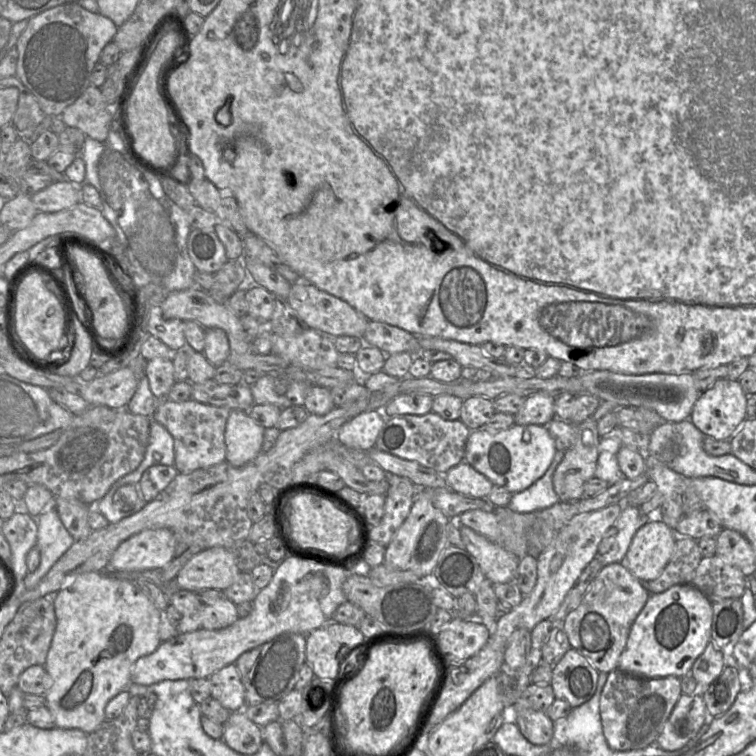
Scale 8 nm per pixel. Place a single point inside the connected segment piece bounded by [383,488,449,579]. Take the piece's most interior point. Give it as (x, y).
(416, 546)

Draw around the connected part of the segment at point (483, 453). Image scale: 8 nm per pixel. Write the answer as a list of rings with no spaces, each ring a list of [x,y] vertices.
[[[514,424],[497,432],[489,432],[484,429],[471,431],[466,442],[464,461],[488,478],[494,486],[504,487],[514,494],[529,488],[545,474],[553,461],[556,451],[554,440],[547,426]]]

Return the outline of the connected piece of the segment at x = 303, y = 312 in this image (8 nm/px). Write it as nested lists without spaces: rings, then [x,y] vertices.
[[[308,282],[292,283],[288,297],[290,307],[305,322],[308,328],[314,329],[332,338],[353,336],[362,338],[369,320],[342,299],[320,290]]]

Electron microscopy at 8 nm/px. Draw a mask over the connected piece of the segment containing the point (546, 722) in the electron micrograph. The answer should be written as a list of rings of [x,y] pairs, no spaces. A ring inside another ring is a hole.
[[[516,710],[516,724],[522,735],[534,745],[545,745],[553,736],[553,721],[543,711]]]

